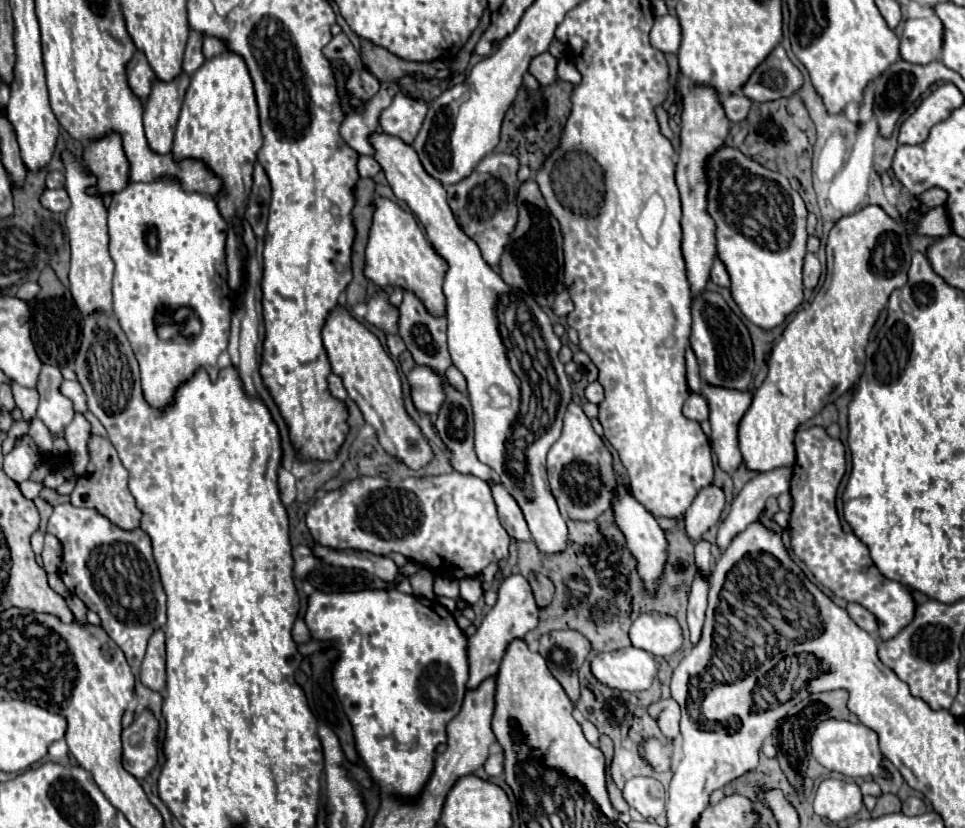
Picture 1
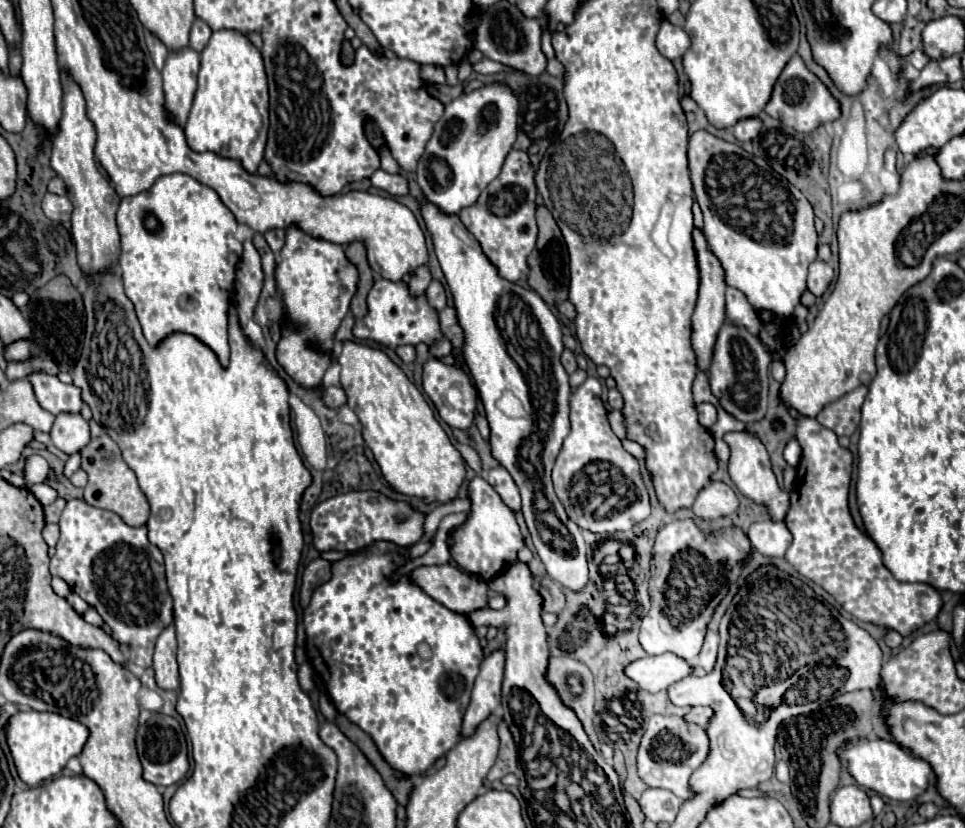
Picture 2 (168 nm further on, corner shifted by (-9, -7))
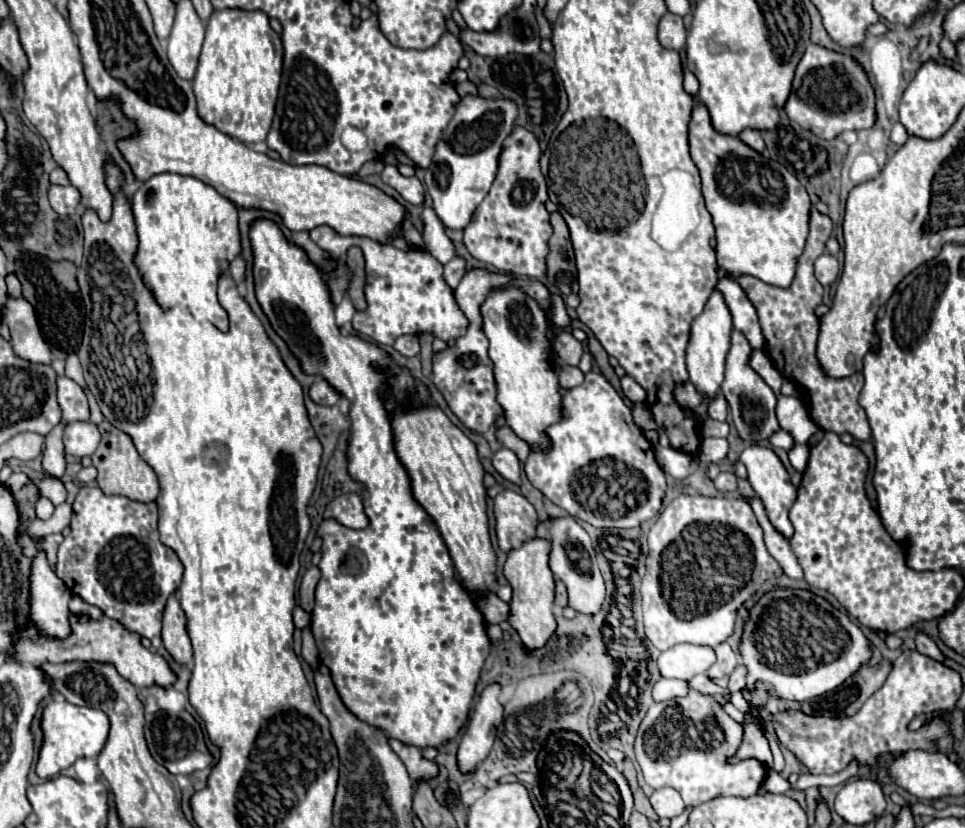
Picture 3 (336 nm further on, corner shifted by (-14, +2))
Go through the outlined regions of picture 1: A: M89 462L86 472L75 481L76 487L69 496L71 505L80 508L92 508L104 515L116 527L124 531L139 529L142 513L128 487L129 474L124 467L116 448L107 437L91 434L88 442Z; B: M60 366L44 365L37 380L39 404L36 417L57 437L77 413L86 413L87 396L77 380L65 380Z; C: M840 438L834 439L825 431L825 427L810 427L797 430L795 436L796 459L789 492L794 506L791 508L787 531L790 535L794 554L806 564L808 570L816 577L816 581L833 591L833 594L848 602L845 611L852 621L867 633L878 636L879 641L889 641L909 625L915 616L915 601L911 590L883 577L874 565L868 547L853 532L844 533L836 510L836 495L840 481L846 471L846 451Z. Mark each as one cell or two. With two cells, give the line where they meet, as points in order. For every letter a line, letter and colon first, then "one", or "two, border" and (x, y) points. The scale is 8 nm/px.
A: one
B: two, border (65, 380), (60, 389), (71, 402), (75, 413)
C: two, border (848, 602), (853, 601), (861, 604), (876, 619), (876, 634)

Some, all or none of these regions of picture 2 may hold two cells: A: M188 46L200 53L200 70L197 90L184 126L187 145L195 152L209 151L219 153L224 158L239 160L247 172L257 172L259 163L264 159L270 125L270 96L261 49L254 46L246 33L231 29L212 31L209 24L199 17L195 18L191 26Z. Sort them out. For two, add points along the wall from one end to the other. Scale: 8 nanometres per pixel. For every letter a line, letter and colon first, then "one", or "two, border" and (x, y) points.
A: two, border (212, 31), (206, 42), (201, 52)

